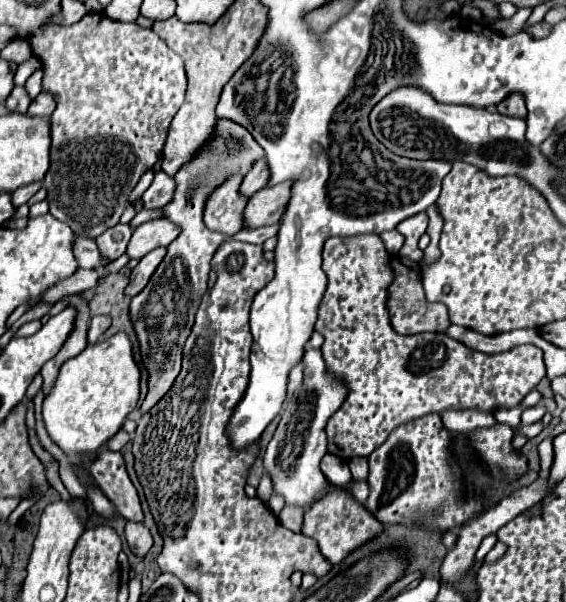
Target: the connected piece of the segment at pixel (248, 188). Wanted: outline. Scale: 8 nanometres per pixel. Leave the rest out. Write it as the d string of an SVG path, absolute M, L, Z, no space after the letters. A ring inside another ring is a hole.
M261 158L259 162L255 162L251 166L251 172L247 172L247 176L243 178L243 184L241 184L241 194L245 196L253 196L257 190L265 188L267 186L267 162L265 158Z

